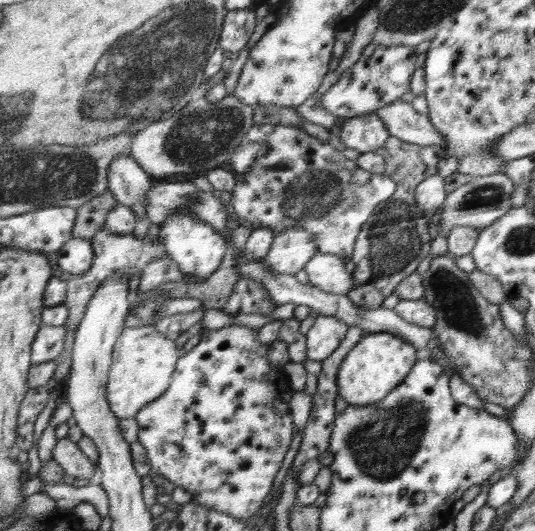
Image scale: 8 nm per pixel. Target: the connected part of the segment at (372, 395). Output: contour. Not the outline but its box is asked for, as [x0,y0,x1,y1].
[337,332,419,406]

